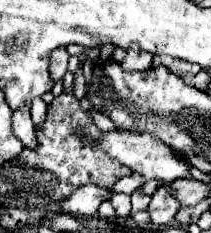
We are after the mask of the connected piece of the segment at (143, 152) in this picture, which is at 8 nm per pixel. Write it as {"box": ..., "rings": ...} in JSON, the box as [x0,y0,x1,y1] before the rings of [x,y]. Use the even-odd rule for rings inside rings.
{"box":[97,130,191,182],"rings":[[[109,130],[97,138],[97,144],[109,156],[113,156],[121,164],[129,166],[133,172],[141,174],[145,180],[155,178],[161,182],[173,182],[177,178],[191,178],[191,164],[181,160],[167,144],[159,142],[157,138],[153,138],[149,134],[135,134],[135,132],[127,132],[127,130]]]}

